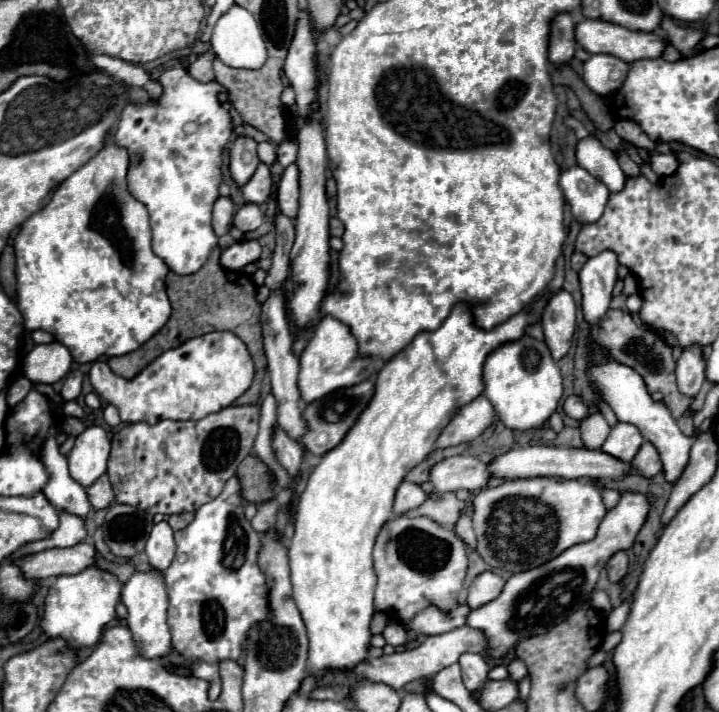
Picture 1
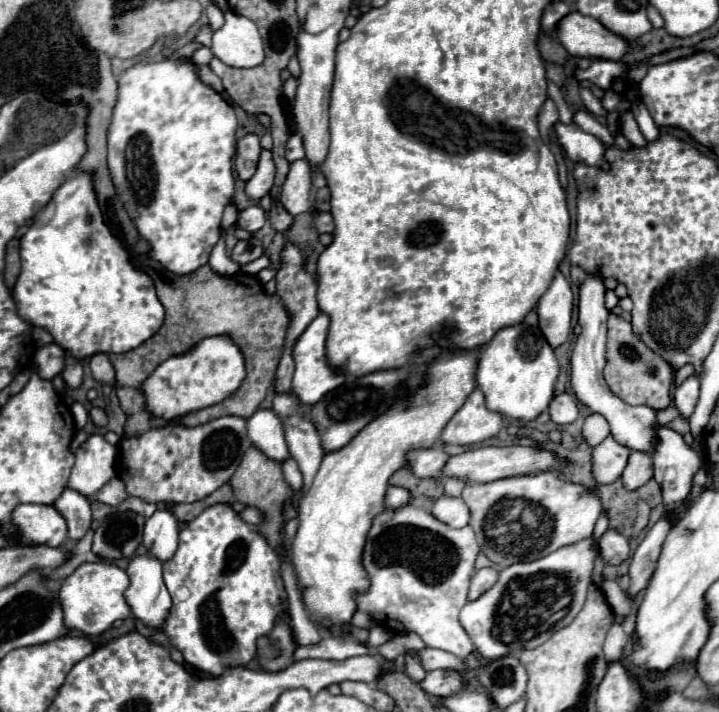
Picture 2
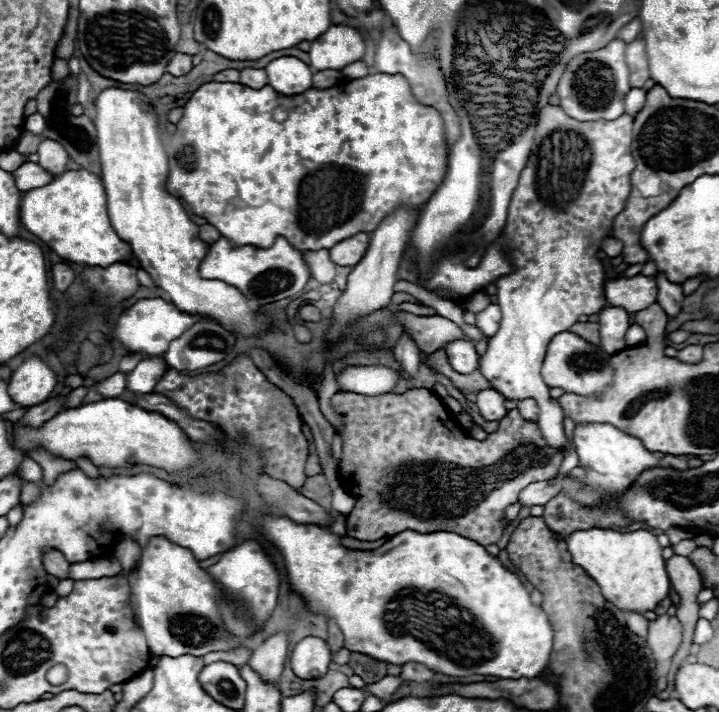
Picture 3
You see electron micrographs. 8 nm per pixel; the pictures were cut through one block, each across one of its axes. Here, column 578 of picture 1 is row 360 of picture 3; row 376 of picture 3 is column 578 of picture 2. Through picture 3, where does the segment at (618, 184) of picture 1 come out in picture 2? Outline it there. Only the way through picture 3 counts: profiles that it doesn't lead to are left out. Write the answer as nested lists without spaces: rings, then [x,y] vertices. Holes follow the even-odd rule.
[[[562,122],[554,124],[554,132],[558,144],[572,162],[584,162],[590,166],[608,168],[604,160],[604,144],[596,136],[590,136],[576,124],[562,124]]]

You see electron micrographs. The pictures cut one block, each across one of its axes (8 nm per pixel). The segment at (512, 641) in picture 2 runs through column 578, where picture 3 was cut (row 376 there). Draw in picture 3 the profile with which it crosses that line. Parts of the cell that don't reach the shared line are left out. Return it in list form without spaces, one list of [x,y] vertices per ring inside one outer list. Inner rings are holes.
[[[560,332],[548,344],[540,374],[550,388],[564,388],[564,392],[590,396],[604,390],[604,386],[612,380],[612,368],[608,366],[608,360],[610,354],[606,354],[604,350],[588,344],[572,332]]]

